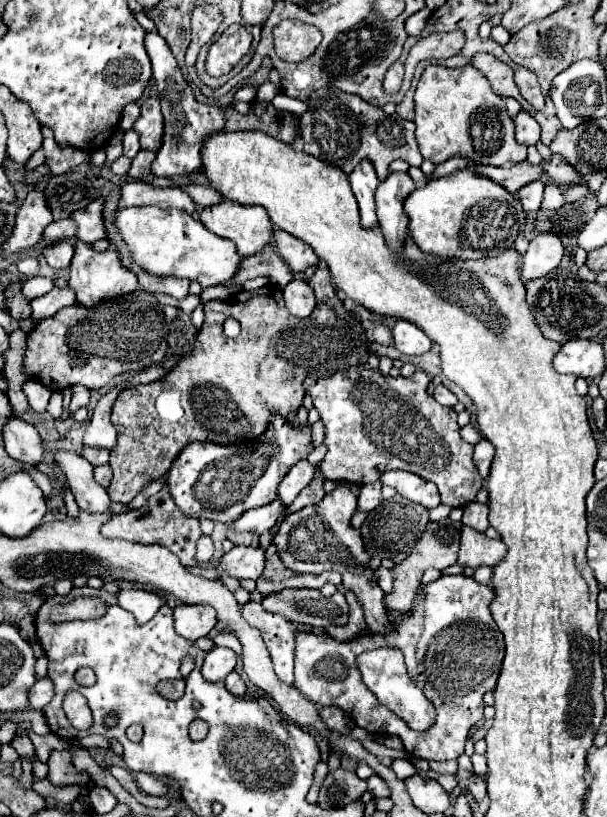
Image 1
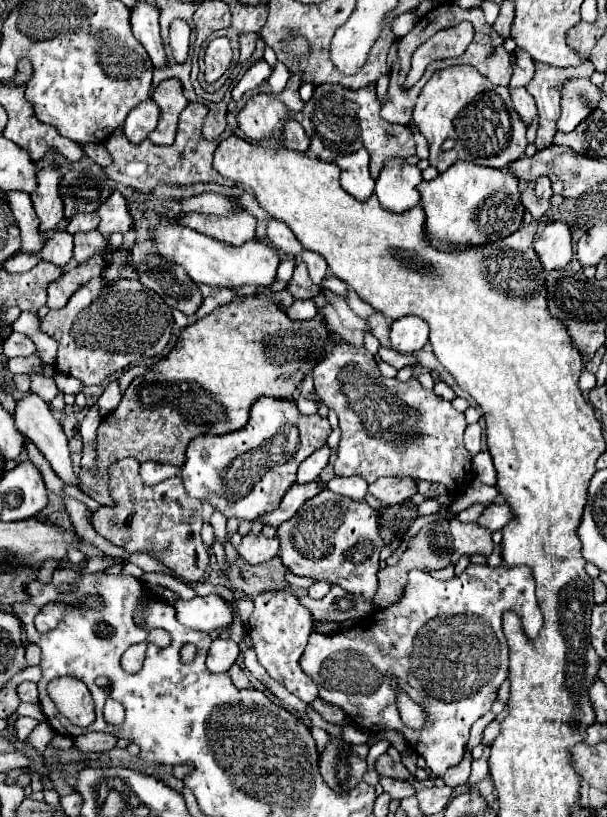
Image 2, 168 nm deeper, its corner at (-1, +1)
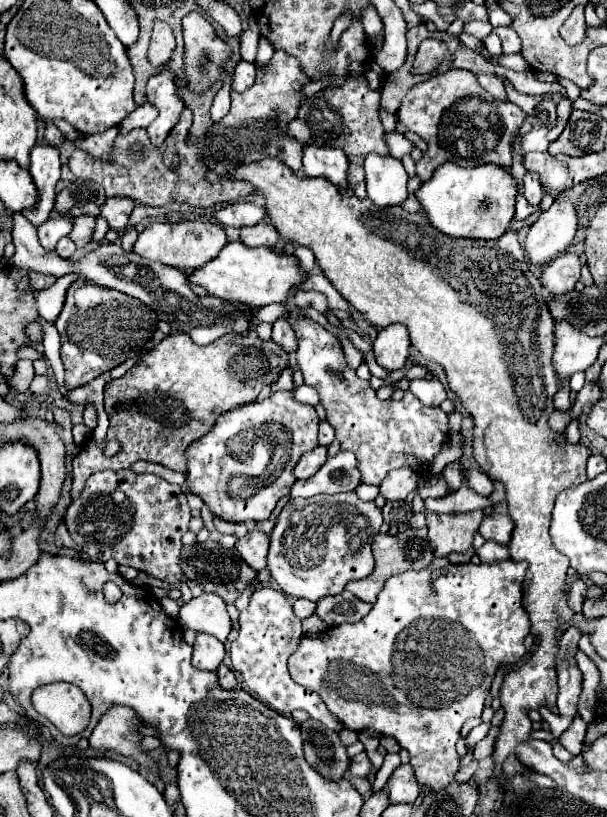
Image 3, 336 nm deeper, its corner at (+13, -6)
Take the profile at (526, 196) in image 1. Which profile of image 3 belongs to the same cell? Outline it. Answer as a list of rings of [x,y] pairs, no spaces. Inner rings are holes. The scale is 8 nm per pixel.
[[[526,173],[526,177],[524,177],[524,197],[528,199],[530,205],[534,205],[534,207],[540,205],[544,191],[542,191],[542,185],[540,185],[536,173]]]

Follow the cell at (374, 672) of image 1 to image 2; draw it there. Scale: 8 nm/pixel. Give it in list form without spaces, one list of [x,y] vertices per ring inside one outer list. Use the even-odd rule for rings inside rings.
[[[398,688],[398,708],[400,708],[400,714],[402,714],[402,720],[406,726],[418,730],[422,728],[422,724],[426,722],[426,714],[422,710],[422,706],[418,706],[412,698],[408,698],[406,694],[402,694],[402,690]]]

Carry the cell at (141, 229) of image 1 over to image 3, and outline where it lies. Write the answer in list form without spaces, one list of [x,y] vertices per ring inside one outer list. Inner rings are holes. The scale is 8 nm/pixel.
[[[240,241],[228,243],[218,253],[216,259],[208,261],[206,265],[194,271],[186,271],[184,275],[190,285],[200,285],[214,297],[220,297],[224,301],[252,305],[252,307],[262,307],[270,303],[286,303],[288,291],[306,279],[306,275],[298,271],[296,259],[292,255],[282,255],[268,247],[252,249]]]

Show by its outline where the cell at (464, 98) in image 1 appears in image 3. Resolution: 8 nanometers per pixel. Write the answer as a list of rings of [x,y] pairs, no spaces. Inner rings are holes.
[[[450,69],[414,85],[408,97],[400,103],[400,113],[396,113],[402,127],[420,135],[428,143],[424,159],[416,163],[416,175],[420,181],[428,181],[444,161],[452,161],[460,167],[476,167],[484,163],[510,167],[512,139],[522,127],[524,117],[526,113],[518,105],[492,101],[492,97],[488,97],[478,85],[476,75],[464,69]]]

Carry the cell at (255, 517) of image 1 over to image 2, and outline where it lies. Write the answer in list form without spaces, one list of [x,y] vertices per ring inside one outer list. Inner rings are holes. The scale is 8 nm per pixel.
[[[320,478],[314,480],[314,482],[310,482],[310,484],[294,484],[294,486],[290,486],[290,490],[286,492],[282,504],[280,504],[274,512],[264,514],[260,520],[262,520],[264,524],[280,526],[282,522],[290,520],[290,518],[296,514],[296,510],[298,510],[306,500],[314,498],[314,496],[320,494],[324,488],[326,488],[326,484],[320,482]]]

